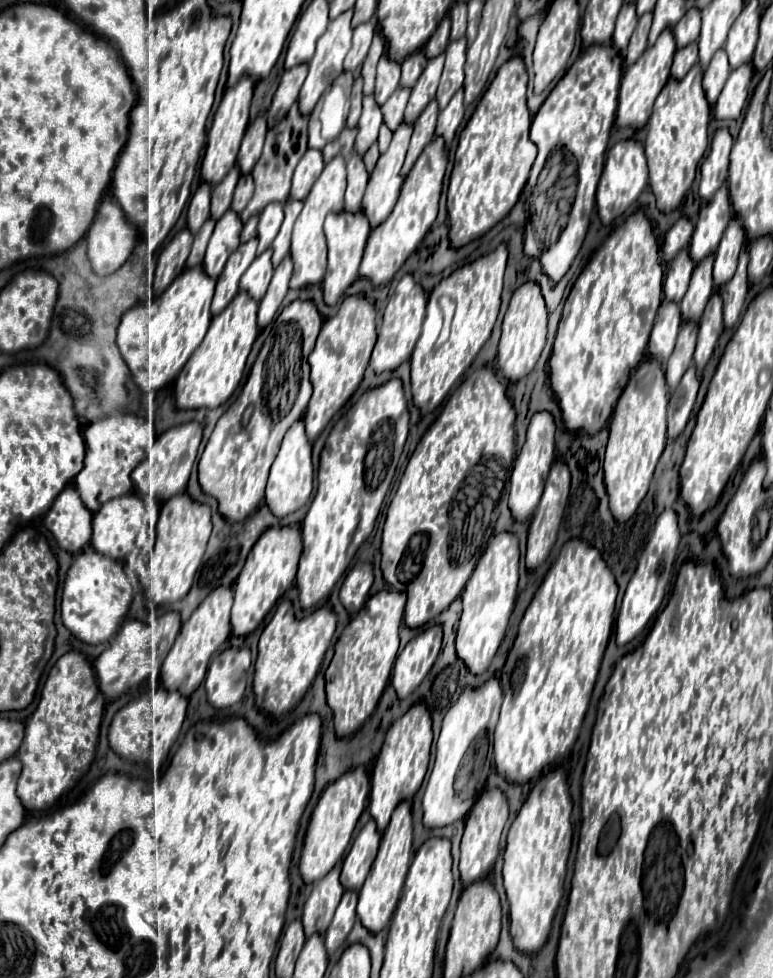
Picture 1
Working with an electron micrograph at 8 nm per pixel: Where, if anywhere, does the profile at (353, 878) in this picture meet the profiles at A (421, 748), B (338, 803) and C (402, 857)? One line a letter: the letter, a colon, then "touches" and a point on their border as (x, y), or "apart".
A: touches (376, 825)
B: touches (346, 852)
C: touches (372, 862)

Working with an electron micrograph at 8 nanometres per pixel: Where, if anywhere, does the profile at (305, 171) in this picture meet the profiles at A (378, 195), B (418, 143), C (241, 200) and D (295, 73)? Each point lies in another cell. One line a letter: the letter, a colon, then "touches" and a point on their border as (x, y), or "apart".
A: apart
B: apart
C: apart
D: apart

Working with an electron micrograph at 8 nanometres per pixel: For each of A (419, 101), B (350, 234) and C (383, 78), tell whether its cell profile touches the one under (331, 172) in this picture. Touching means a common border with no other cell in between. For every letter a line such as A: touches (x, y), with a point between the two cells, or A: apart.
A: apart
B: touches (325, 242)
C: apart

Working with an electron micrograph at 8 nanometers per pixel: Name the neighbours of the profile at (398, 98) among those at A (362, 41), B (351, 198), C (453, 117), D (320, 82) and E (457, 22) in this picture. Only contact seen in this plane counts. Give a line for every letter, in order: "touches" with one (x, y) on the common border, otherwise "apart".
A: apart
B: apart
C: apart
D: apart
E: apart

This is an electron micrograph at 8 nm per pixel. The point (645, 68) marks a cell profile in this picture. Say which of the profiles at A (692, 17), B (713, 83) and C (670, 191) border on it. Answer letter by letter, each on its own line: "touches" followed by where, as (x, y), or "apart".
A: touches (674, 38)
B: apart
C: touches (655, 99)

